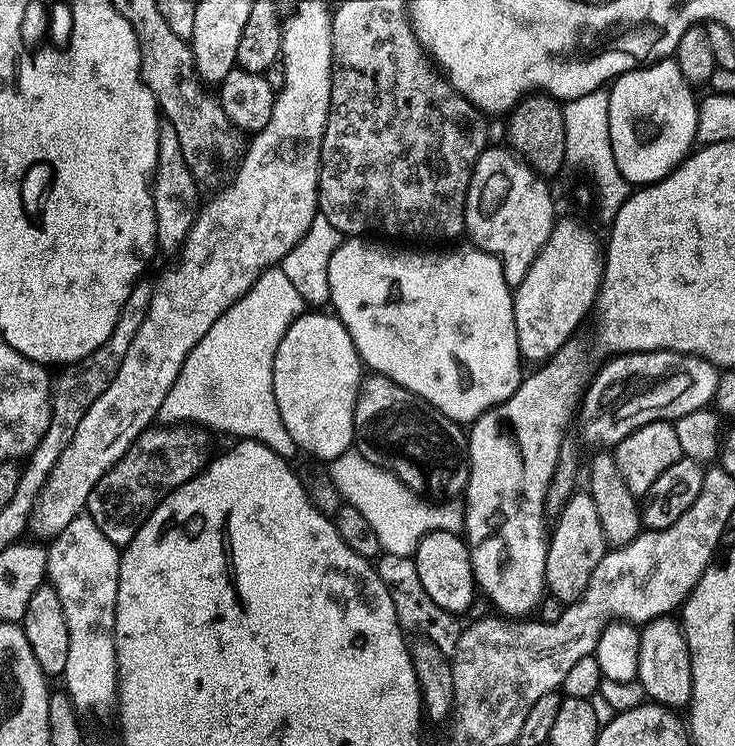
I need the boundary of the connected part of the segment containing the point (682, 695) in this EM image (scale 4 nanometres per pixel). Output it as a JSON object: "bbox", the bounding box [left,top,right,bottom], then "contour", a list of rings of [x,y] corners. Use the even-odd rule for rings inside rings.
{"bbox":[636,616,692,710],"contour":[[[660,616],[639,629],[636,680],[644,687],[644,695],[651,703],[669,710],[681,710],[687,709],[692,702],[692,663],[681,621],[672,619],[676,618]]]}

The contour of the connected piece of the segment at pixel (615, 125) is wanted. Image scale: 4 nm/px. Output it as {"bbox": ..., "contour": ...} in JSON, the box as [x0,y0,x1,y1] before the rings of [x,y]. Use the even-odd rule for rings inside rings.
{"bbox":[607,58,698,185],"contour":[[[672,58],[623,72],[611,81],[607,89],[610,98],[610,146],[614,150],[614,162],[618,162],[618,170],[629,185],[657,184],[666,179],[679,164],[683,164],[693,151],[697,143],[698,96],[692,92],[695,92],[693,85],[689,84],[682,70],[678,70],[675,59]]]}

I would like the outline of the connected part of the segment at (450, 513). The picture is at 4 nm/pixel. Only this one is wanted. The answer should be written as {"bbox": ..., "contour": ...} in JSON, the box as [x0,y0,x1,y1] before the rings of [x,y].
{"bbox":[327,450,464,557],"contour":[[[349,450],[335,456],[327,465],[334,486],[338,486],[343,503],[354,506],[354,510],[370,521],[370,527],[377,532],[381,549],[390,555],[411,557],[418,542],[434,530],[446,530],[457,534],[464,531],[464,510],[456,502],[433,502],[421,498],[408,489],[394,474],[374,466],[362,454]]]}

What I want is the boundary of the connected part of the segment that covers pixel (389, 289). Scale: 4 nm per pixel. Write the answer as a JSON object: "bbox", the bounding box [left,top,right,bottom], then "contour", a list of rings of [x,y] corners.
{"bbox":[328,236,522,426],"contour":[[[364,236],[341,239],[328,260],[330,304],[336,307],[333,308],[334,315],[347,326],[361,361],[367,367],[369,364],[372,367],[369,369],[373,373],[389,376],[394,382],[398,382],[398,386],[410,390],[416,396],[421,396],[430,407],[436,408],[446,418],[455,420],[461,426],[477,420],[489,408],[506,402],[506,398],[510,398],[510,394],[514,394],[514,390],[518,390],[520,385],[522,357],[518,346],[518,330],[514,322],[514,306],[512,305],[514,292],[502,274],[502,266],[498,258],[494,258],[490,253],[483,252],[475,246],[456,248],[453,252],[407,252],[404,248],[391,248],[388,244],[379,244],[376,240],[379,239]]]}

